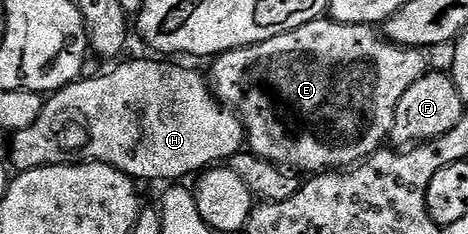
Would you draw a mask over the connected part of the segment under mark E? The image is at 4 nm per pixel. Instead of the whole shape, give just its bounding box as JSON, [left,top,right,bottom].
[209,18,429,174]

